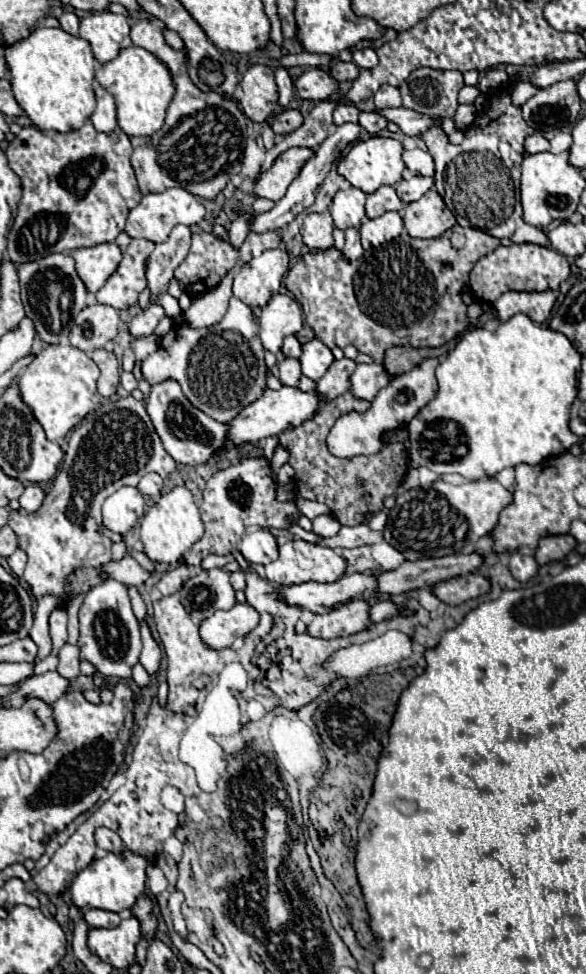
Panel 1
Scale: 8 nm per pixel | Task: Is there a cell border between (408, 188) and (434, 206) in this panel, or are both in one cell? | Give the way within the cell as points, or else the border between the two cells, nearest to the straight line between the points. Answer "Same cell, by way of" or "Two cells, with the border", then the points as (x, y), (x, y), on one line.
Two cells, with the border (405, 204), (418, 201), (418, 199), (422, 198), (422, 195), (425, 195), (427, 192), (429, 192), (430, 189), (434, 188)

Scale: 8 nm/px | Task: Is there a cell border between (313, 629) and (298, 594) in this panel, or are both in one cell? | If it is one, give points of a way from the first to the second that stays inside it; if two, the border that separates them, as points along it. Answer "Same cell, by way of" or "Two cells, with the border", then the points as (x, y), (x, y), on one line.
Two cells, with the border (315, 614), (325, 615), (337, 609), (340, 605), (345, 605), (348, 601), (358, 599), (370, 601)

